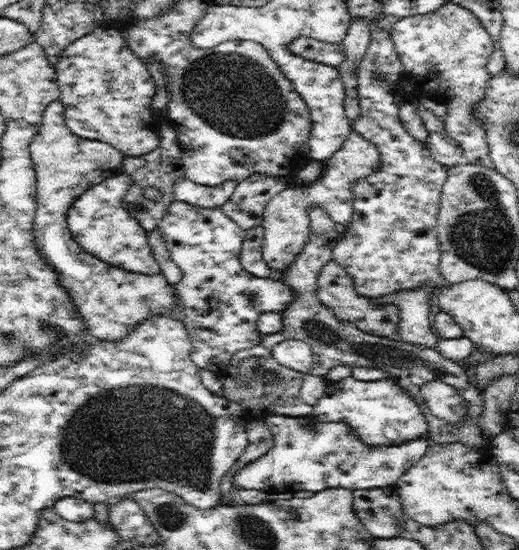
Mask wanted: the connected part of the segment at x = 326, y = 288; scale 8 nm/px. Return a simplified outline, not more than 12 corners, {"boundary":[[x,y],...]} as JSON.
{"boundary":[[336,260],[320,270],[316,294],[340,322],[380,338],[398,332],[400,308],[354,290]]}

